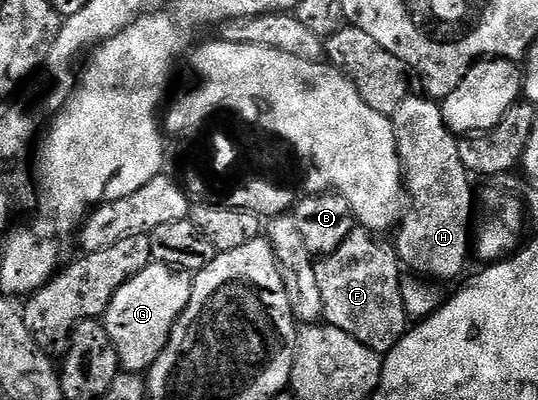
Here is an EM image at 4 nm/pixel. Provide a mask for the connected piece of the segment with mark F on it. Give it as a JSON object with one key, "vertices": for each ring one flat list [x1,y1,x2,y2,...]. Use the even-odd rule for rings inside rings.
{"vertices":[[358,226,330,254,323,255,316,263,316,280,319,281,320,296,323,297,323,319,327,325,340,328,356,340,360,340,372,351,385,354,397,346,410,324,404,308,402,290,402,265,393,243,388,244,373,231]]}

